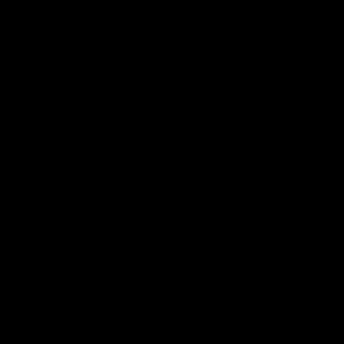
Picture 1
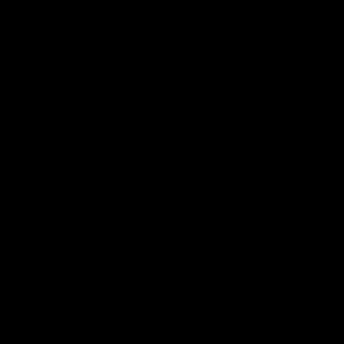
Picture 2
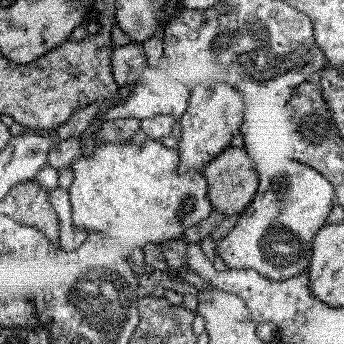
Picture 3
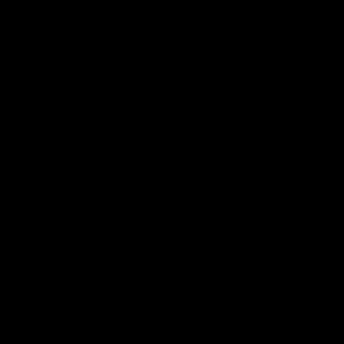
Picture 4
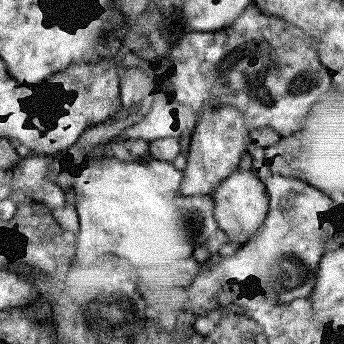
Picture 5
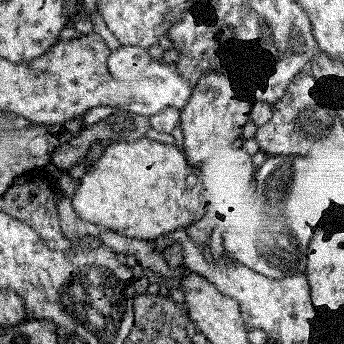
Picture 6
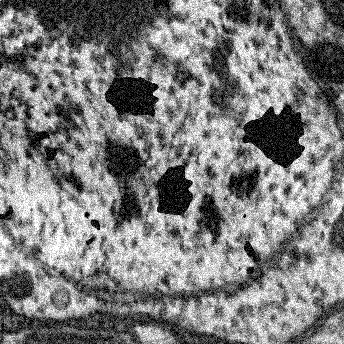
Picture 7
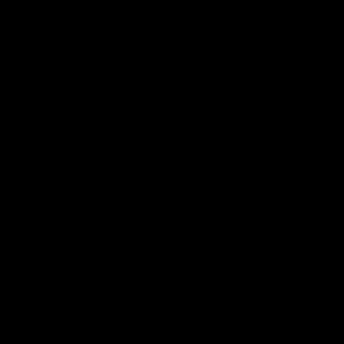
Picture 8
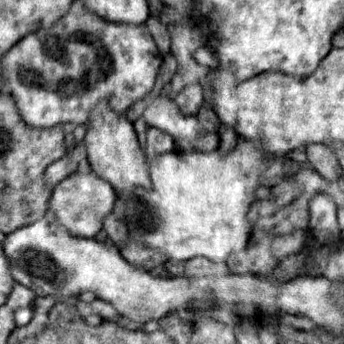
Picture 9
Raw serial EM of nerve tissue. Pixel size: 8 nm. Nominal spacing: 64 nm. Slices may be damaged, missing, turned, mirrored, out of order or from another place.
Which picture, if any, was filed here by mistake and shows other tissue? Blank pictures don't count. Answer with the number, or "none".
7

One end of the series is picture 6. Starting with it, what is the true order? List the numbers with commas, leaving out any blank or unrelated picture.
6, 3, 5, 9

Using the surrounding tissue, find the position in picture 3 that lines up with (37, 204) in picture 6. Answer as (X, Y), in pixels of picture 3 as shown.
(39, 210)

